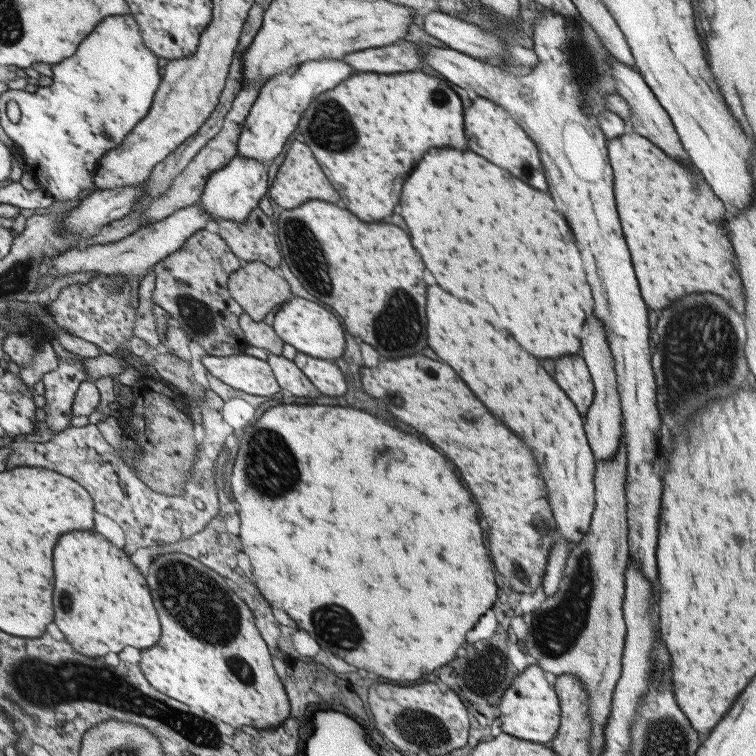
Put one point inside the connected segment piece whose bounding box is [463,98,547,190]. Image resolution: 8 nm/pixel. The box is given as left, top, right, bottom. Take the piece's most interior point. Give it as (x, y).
(491, 131)

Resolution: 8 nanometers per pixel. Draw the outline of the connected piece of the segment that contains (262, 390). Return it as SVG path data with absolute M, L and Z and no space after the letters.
M244 352L231 356L213 356L207 353L201 362L209 372L249 394L273 396L283 391L268 360L249 356Z

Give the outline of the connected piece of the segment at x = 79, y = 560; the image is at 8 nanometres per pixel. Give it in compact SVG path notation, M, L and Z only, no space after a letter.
M85 530L63 536L63 540L59 540L59 548L55 548L55 578L55 624L61 628L61 632L77 652L97 658L109 652L121 652L127 646L143 650L159 642L161 622L155 610L151 588L147 588L149 584L145 580L145 574L140 572L131 555L124 549L117 548L103 534Z

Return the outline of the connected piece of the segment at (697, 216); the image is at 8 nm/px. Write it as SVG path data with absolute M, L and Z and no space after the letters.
M629 131L607 141L611 168L615 168L615 204L619 204L619 220L623 220L631 260L635 260L643 300L657 310L685 294L712 292L742 314L745 295L741 277L721 224L725 206L697 172L677 164L661 150L646 137Z

